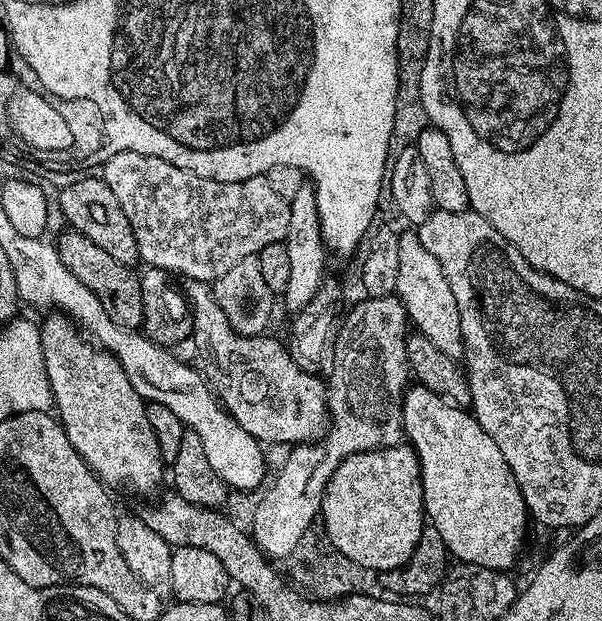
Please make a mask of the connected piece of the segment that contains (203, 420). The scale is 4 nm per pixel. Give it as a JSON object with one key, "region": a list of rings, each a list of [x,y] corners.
{"region":[[[155,342],[151,344],[150,382],[133,382],[132,388],[136,388],[136,392],[147,403],[155,402],[164,404],[164,408],[172,408],[187,430],[197,430],[216,476],[224,480],[227,488],[234,491],[254,490],[258,485],[261,487],[267,481],[263,443],[244,432],[240,424],[236,424],[236,420],[211,390],[210,383],[195,367],[194,371],[170,354],[173,353],[167,347],[158,346]]]}

